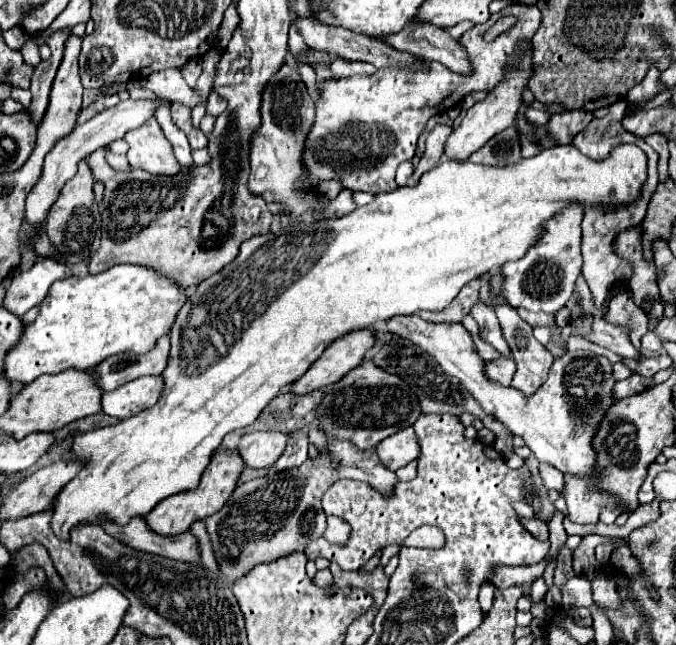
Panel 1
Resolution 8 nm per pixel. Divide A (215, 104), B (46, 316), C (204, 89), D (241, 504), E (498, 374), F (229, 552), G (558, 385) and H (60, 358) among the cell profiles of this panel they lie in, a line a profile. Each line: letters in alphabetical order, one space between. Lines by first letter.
A
B H
C
D F
E
G

